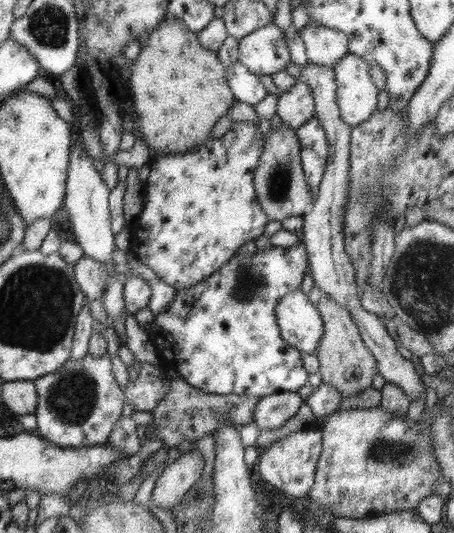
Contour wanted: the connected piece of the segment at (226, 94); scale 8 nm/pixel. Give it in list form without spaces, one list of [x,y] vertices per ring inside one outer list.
[[[167,16],[141,45],[141,53],[133,61],[127,82],[129,97],[140,124],[143,142],[158,150],[160,156],[191,152],[208,136],[213,125],[234,106],[234,97],[226,78],[226,68],[218,54],[199,44],[197,33],[191,32],[182,20]]]

